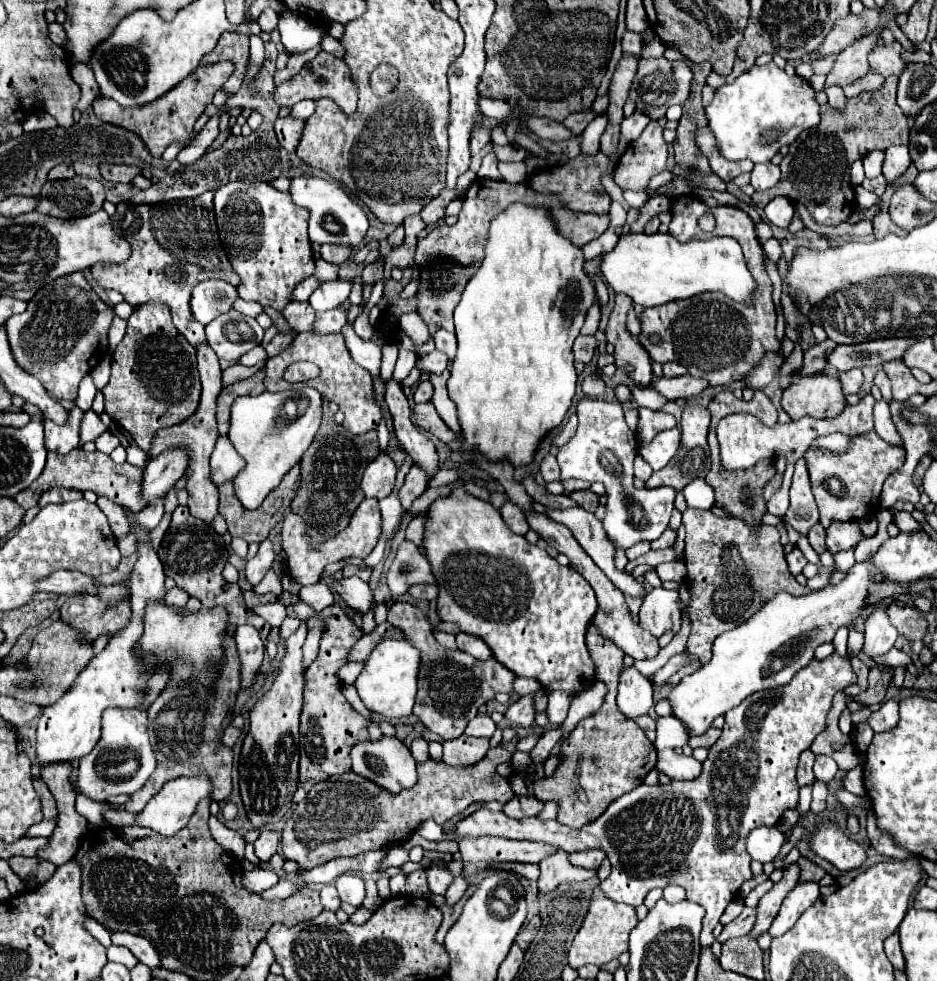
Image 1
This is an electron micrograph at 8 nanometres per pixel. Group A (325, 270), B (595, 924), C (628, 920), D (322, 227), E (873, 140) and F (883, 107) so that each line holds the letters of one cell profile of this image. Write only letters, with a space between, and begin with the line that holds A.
A
B C
D
E F

